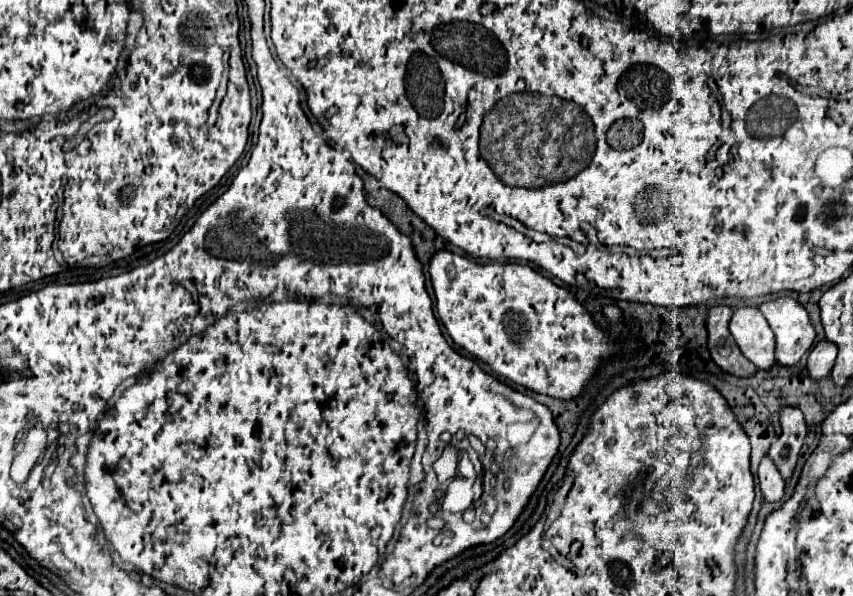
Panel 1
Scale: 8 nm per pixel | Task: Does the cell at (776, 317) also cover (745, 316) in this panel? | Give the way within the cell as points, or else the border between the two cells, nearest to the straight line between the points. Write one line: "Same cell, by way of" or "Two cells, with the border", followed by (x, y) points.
Two cells, with the border (758, 306), (759, 311), (761, 311), (767, 323), (769, 323), (769, 327), (771, 327), (771, 331), (773, 331), (776, 339), (776, 363)

